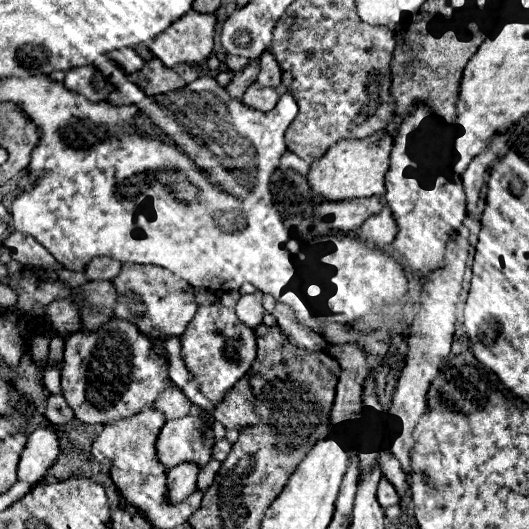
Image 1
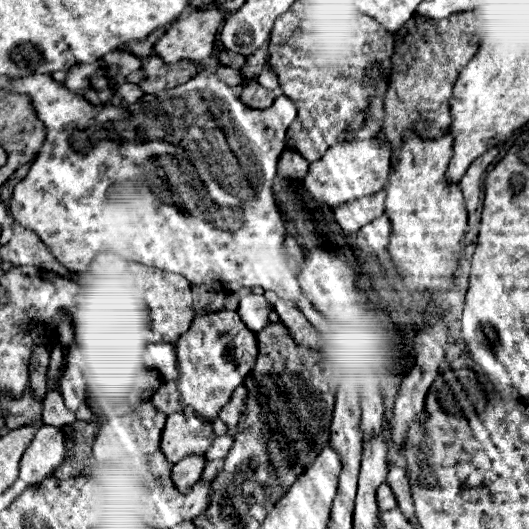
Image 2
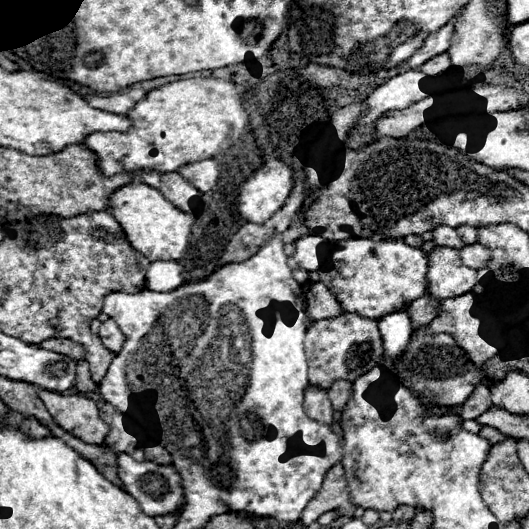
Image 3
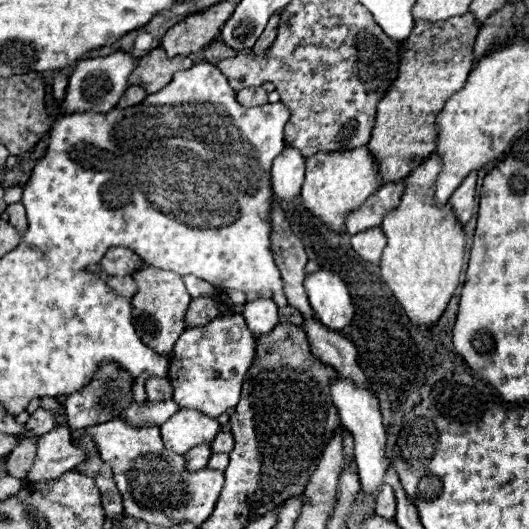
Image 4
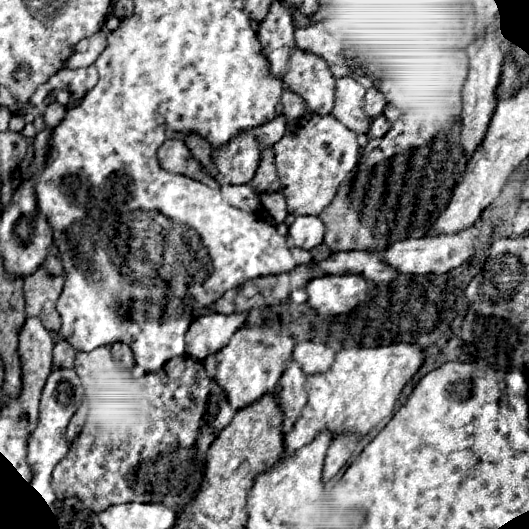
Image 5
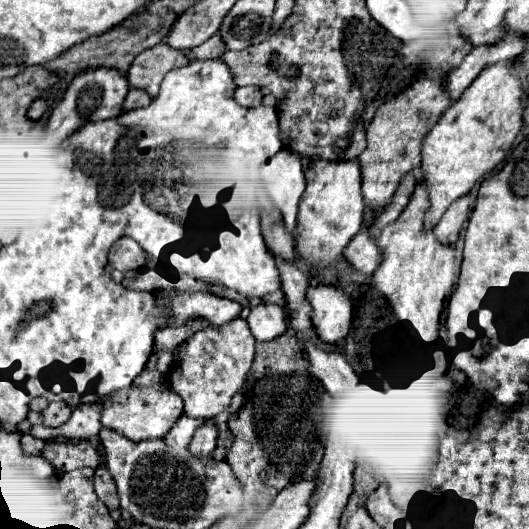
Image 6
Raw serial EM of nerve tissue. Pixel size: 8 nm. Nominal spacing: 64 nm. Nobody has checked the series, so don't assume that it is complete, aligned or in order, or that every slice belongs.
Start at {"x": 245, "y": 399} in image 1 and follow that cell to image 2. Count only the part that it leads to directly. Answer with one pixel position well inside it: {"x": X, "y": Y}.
{"x": 230, "y": 414}

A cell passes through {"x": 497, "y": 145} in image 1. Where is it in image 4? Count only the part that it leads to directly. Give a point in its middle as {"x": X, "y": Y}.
{"x": 461, "y": 200}

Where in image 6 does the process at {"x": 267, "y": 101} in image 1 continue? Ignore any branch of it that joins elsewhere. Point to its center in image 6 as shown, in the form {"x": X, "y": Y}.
{"x": 250, "y": 97}

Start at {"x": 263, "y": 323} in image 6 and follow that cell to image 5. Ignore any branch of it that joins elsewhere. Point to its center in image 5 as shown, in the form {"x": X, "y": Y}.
{"x": 308, "y": 231}

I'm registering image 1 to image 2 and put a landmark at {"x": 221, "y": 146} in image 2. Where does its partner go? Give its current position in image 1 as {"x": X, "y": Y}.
{"x": 221, "y": 146}

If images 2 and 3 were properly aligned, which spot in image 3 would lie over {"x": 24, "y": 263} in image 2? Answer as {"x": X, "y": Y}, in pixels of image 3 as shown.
{"x": 351, "y": 488}

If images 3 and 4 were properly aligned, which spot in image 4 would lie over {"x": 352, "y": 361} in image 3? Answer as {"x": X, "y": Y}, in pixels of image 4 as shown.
{"x": 141, "y": 311}

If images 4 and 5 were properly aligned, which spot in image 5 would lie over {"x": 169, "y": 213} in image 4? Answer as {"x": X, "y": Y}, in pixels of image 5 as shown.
{"x": 166, "y": 220}

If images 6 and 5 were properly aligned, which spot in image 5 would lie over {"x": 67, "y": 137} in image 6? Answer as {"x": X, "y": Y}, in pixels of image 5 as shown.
{"x": 44, "y": 185}

